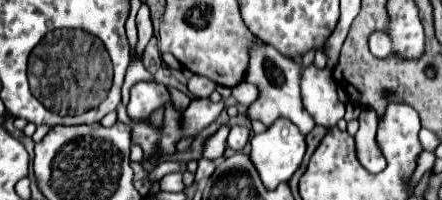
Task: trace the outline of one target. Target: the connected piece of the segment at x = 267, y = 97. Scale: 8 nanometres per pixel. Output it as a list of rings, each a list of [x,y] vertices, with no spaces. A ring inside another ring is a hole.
[[[257,45],[251,51],[251,65],[249,65],[249,73],[245,75],[245,81],[257,83],[257,87],[261,87],[261,99],[257,103],[253,103],[253,107],[247,109],[249,119],[259,119],[261,123],[271,125],[275,119],[285,117],[285,119],[293,121],[303,135],[307,135],[315,127],[315,121],[303,107],[301,87],[299,87],[301,75],[303,75],[303,67],[299,63],[281,55],[271,45]]]

